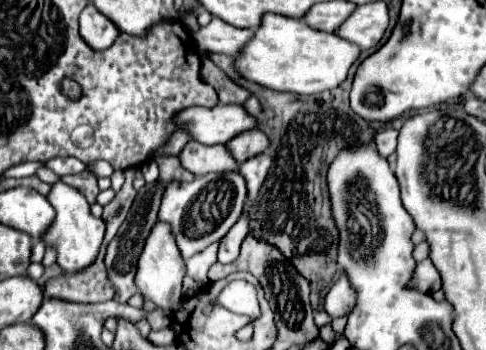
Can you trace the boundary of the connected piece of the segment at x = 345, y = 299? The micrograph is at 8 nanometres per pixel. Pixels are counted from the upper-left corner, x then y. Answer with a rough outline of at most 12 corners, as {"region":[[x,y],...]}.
{"region":[[342,276],[326,294],[328,316],[346,316],[354,308],[354,290]]}

